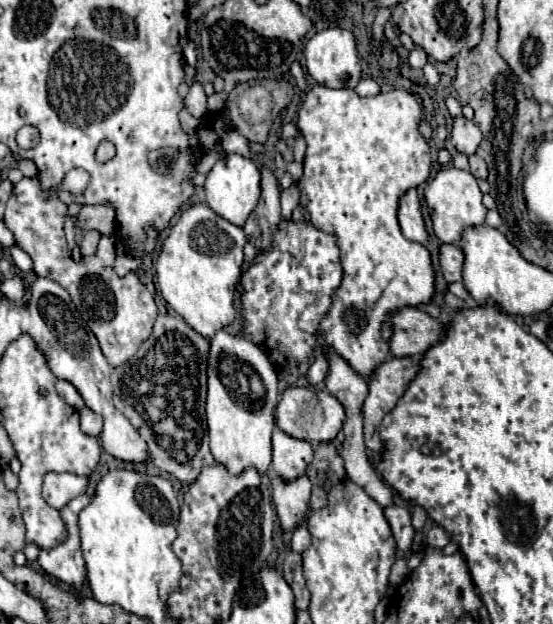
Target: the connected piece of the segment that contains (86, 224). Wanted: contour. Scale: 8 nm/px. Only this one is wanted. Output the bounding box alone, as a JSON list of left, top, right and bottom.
[76,204,114,236]

